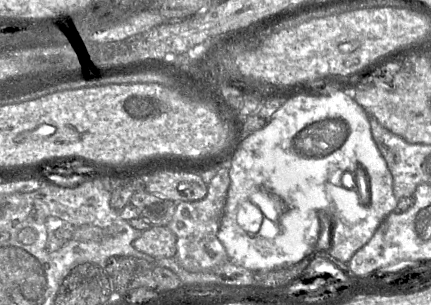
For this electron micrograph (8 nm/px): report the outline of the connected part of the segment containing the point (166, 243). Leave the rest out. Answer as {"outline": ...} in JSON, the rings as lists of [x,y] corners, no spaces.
{"outline":[[[153,225],[142,231],[133,241],[133,247],[155,258],[170,258],[175,256],[177,241],[168,226]]]}

